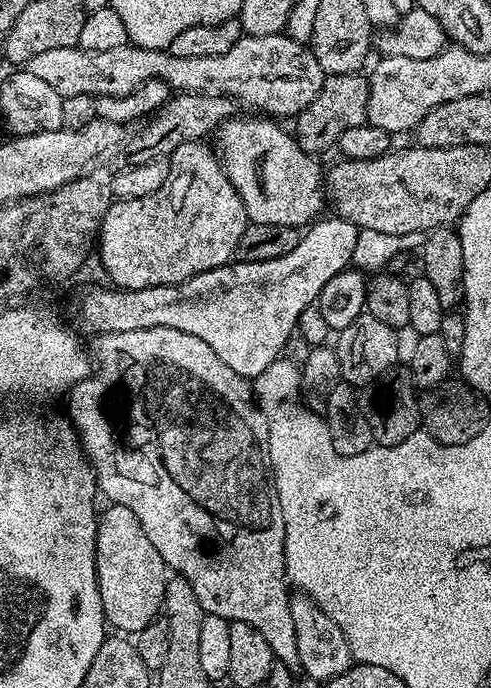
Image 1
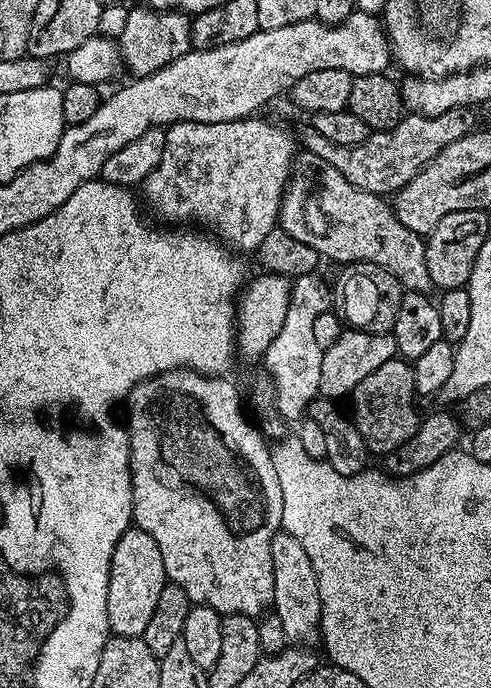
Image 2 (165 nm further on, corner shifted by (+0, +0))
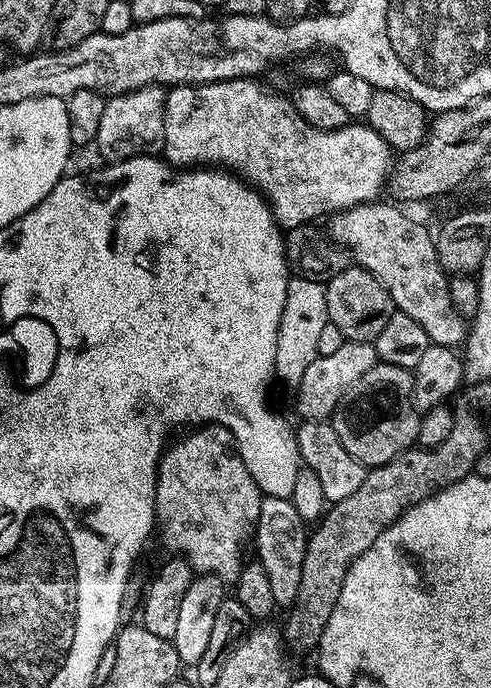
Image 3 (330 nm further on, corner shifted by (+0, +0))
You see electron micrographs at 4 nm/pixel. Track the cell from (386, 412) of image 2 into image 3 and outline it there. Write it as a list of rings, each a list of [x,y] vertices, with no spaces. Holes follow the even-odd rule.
[[[377,363],[338,402],[338,406],[332,411],[330,423],[332,429],[338,434],[342,446],[346,446],[348,453],[356,459],[365,469],[377,468],[386,462],[390,462],[398,454],[407,452],[416,444],[418,430],[420,429],[421,413],[416,410],[414,402],[414,375],[407,368],[390,366]]]

